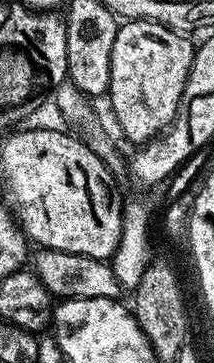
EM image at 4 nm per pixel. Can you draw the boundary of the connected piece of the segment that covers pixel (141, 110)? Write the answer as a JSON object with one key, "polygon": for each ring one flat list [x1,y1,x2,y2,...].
{"polygon":[[128,20,121,25,114,40,114,48,110,52,110,84,106,102,112,106,114,114,121,124,123,137,135,144,147,144,159,139,176,121,176,113,180,111,180,103,184,100,186,80,190,76,193,43,183,38,183,33,162,22,151,20]]}

